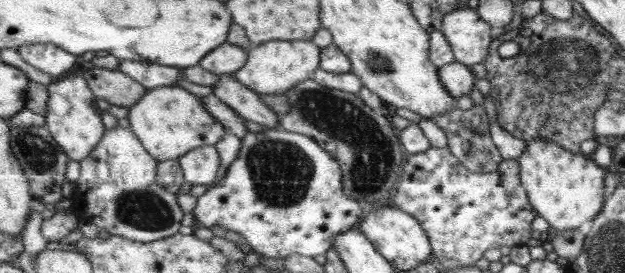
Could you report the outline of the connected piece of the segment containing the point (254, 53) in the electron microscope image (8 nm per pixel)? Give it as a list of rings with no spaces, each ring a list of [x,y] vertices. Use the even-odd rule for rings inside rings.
[[[272,40],[260,45],[253,45],[249,50],[247,63],[233,74],[236,80],[258,94],[283,94],[311,77],[322,61],[320,47],[312,41],[276,41]]]

